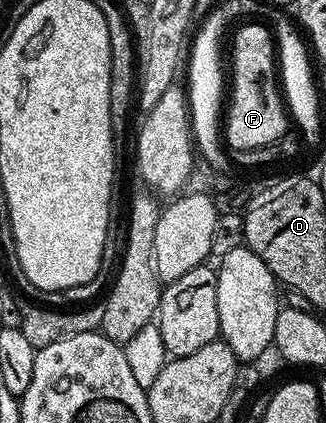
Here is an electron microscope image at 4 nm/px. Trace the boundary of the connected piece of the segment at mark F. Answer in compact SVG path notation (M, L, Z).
M243 22L234 29L233 39L229 44L229 52L231 48L231 72L229 68L229 103L225 108L225 144L231 150L253 150L254 148L267 147L271 143L277 143L278 139L286 134L289 129L289 113L285 107L284 97L281 95L280 85L277 83L277 61L276 61L276 42L270 27L267 28L263 22Z

